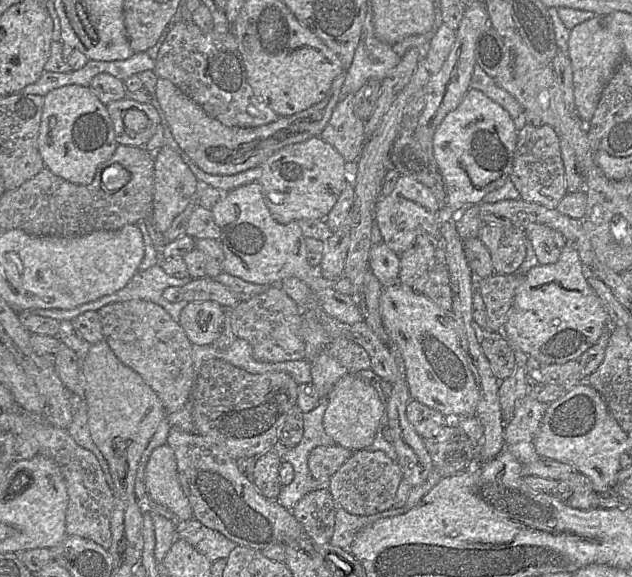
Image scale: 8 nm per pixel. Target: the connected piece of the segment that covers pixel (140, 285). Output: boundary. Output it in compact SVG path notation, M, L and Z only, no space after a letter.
M159 263L153 265L152 267L143 270L143 271L136 271L135 274L130 278L130 280L119 290L115 291L112 294L105 295L103 297L100 297L96 300L93 300L91 302L82 304L78 307L75 307L73 309L44 309L44 308L36 308L32 310L31 312L43 316L43 317L49 317L53 318L57 321L62 321L62 320L70 320L73 321L74 318L79 316L80 314L93 310L93 311L98 311L100 308L102 308L105 305L108 305L110 303L115 303L115 302L123 302L123 301L129 301L129 300L134 300L134 299L140 299L140 300L146 300L146 301L151 301L155 304L160 305L163 307L163 309L171 316L171 318L174 321L179 322L179 316L181 310L185 307L185 305L189 302L169 302L166 299L163 298L163 291L172 286L183 286L185 285L189 279L189 277L186 278L176 278L173 276L168 275L165 273L162 268L160 267Z

